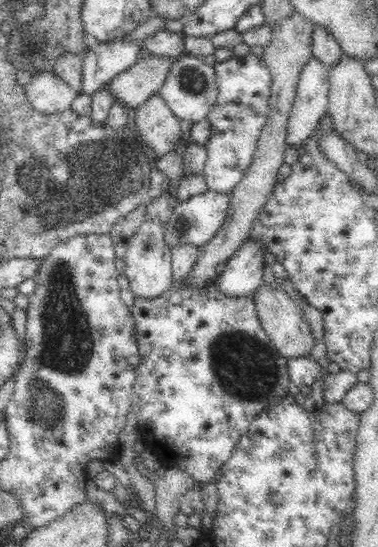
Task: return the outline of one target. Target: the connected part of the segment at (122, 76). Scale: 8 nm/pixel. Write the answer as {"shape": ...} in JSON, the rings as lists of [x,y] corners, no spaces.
{"shape":[[[186,50],[175,58],[161,58],[153,54],[143,57],[127,70],[119,72],[105,87],[114,102],[122,102],[129,109],[136,109],[159,94],[171,65],[185,55],[189,55]]]}

